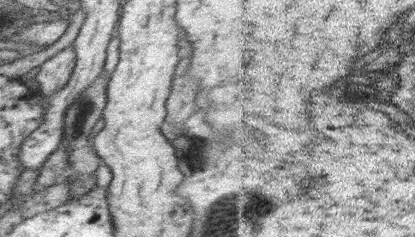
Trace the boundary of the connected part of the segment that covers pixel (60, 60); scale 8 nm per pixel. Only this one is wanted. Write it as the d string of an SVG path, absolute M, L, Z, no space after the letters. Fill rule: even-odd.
M73 44L45 61L35 77L39 87L37 93L44 98L60 91L71 78L75 63L76 54Z

